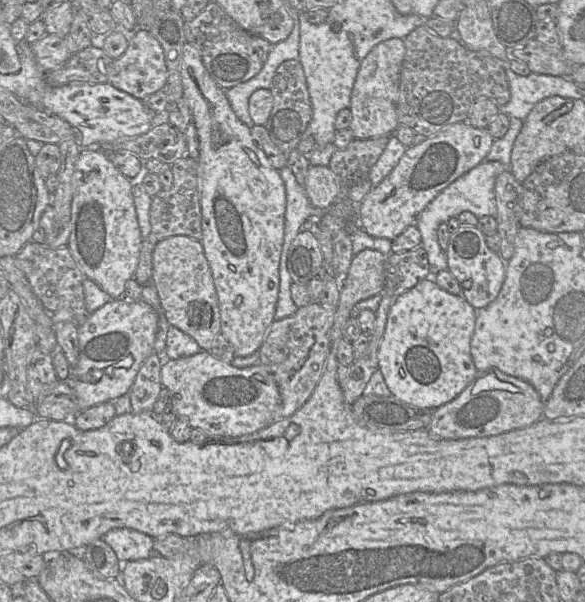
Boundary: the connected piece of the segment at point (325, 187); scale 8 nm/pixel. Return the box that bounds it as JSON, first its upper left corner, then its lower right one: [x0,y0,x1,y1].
[304,165,341,210]

